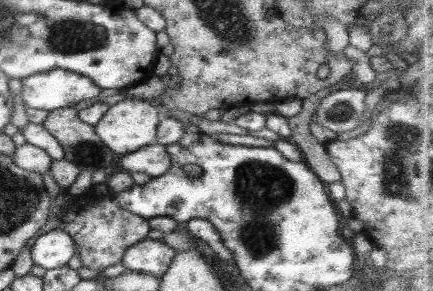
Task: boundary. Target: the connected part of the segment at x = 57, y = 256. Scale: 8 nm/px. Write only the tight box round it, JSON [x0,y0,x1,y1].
[30,229,75,271]

